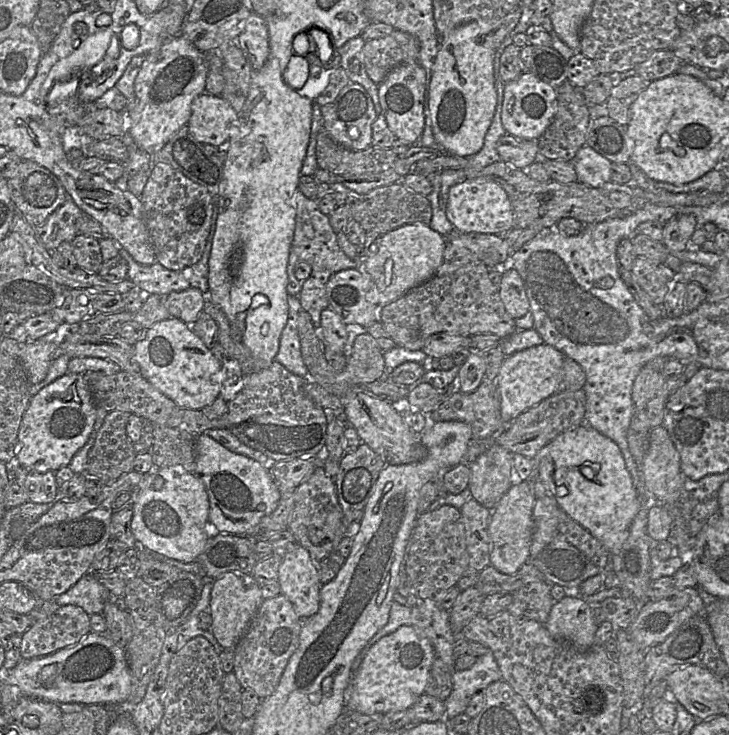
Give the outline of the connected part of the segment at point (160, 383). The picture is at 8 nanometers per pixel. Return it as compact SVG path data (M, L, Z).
M170 317L155 323L133 349L142 376L177 406L201 410L220 396L222 364L182 320Z

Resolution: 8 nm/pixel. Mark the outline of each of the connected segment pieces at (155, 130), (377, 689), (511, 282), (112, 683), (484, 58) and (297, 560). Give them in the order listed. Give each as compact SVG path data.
M182 34L167 39L157 50L146 54L134 83L133 101L126 109L126 130L143 150L153 153L164 145L181 127L187 125L192 103L205 92L207 79L207 53L199 50Z
M401 626L378 640L354 670L345 690L346 710L386 714L409 709L425 694L429 671L436 657L431 642L412 626Z
M510 269L502 274L499 294L506 311L513 319L524 317L530 310L525 285L517 270Z
M92 631L72 646L46 656L21 659L14 668L1 673L2 685L16 686L22 695L53 703L118 705L126 702L132 694L132 679L125 648L106 635Z
M476 21L457 27L442 37L432 66L429 110L434 141L457 156L471 157L481 150L496 109L495 50L488 46L487 35Z
M297 543L283 557L277 581L283 594L303 620L314 615L320 605L320 588L317 563L309 552Z

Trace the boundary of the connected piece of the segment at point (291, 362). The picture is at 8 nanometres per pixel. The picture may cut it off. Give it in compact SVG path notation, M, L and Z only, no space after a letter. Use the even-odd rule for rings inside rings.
M288 294L288 320L281 333L275 361L291 373L309 379L308 369L302 359L298 335L298 314L301 309L298 297Z

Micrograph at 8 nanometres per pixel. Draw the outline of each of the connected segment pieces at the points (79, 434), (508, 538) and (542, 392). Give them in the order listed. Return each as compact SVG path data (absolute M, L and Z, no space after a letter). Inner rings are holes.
M65 374L34 395L25 410L17 439L17 463L28 472L56 472L69 466L74 455L87 443L97 417L97 406L84 374Z
M528 481L514 482L492 510L489 536L492 542L490 565L503 574L514 574L530 561L533 508L536 497Z
M548 344L530 347L505 357L497 376L501 417L505 424L562 389L565 358L563 353Z

